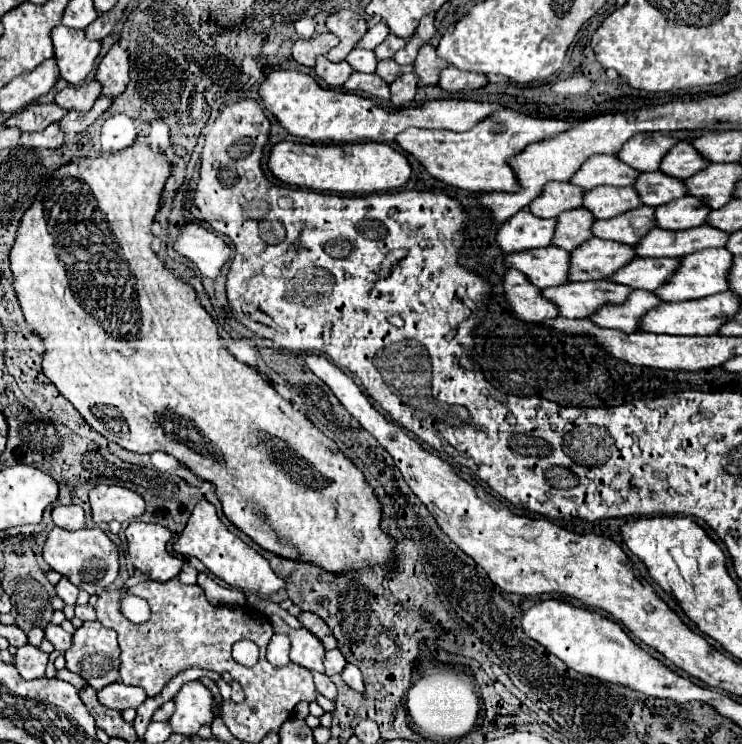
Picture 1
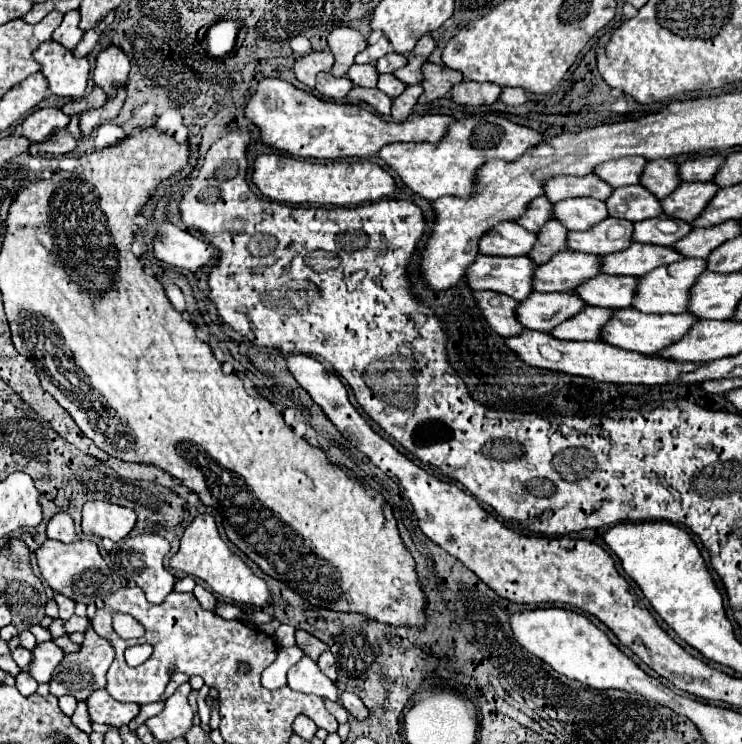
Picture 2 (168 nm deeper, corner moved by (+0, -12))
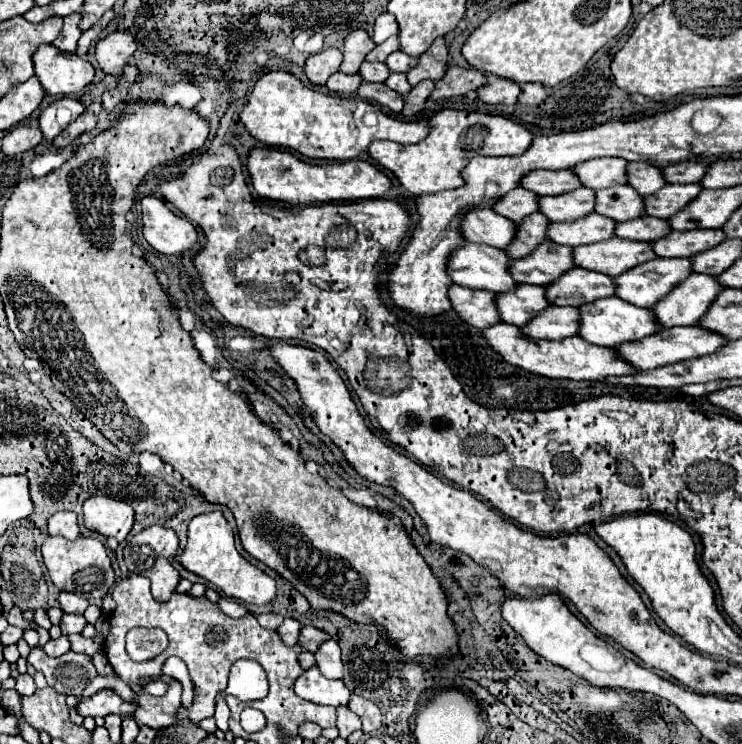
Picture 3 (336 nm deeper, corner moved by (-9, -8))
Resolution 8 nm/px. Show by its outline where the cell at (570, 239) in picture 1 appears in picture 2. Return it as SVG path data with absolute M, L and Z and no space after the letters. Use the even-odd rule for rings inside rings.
M549 220L549 224L543 224L543 228L537 232L539 240L535 242L535 248L527 256L535 260L535 264L545 264L555 252L567 250L567 230L557 220Z

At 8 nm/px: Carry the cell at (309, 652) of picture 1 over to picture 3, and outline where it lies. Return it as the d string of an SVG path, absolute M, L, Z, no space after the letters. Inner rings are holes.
M316 666L304 670L298 676L294 690L300 698L310 700L314 704L340 706L340 704L348 704L350 698L350 690L344 686L342 680L324 678Z

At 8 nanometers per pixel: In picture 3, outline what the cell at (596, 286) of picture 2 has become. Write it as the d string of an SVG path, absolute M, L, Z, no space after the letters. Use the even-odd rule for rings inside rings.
M574 268L568 276L556 280L548 288L548 300L554 306L582 306L616 294L614 278L584 268Z

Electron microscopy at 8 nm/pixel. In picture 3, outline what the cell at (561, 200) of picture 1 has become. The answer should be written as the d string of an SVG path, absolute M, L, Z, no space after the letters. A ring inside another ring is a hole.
M514 188L514 192L508 192L508 196L504 196L504 200L500 200L500 204L496 204L496 212L510 218L512 222L520 224L524 218L528 218L530 214L540 210L538 204L540 196L534 192L528 192L526 188Z

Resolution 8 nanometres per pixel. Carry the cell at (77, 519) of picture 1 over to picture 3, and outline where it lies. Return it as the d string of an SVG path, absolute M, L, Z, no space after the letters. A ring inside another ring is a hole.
M56 512L48 520L48 532L50 532L50 536L62 536L66 540L76 540L80 536L76 514L74 512Z

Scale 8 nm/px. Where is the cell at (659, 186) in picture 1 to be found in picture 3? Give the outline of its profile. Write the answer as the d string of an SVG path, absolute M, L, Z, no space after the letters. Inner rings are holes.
M612 186L596 192L596 212L616 222L628 222L644 216L644 198L630 186Z

